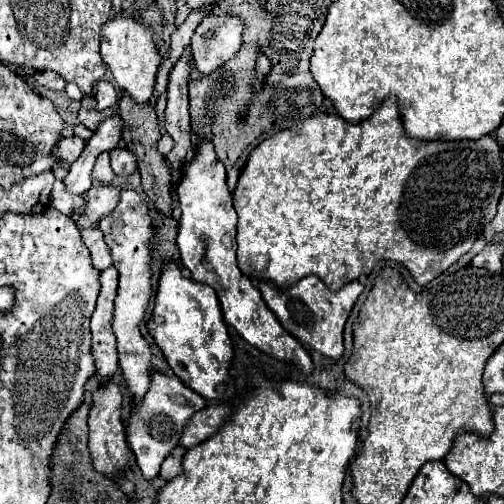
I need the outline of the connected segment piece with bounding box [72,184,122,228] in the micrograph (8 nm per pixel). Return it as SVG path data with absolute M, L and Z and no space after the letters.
M92 186L84 196L86 196L86 206L82 212L72 212L72 220L78 224L78 228L96 228L100 218L108 216L112 208L116 208L120 200L120 186Z

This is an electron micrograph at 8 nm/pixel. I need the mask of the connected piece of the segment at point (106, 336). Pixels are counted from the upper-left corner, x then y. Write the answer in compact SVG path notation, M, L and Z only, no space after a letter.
M114 266L106 268L100 274L100 296L96 310L90 318L92 326L92 354L96 360L96 374L106 380L114 376L118 370L118 352L116 352L116 336L112 332L112 310L114 310L114 296L118 290L118 272Z

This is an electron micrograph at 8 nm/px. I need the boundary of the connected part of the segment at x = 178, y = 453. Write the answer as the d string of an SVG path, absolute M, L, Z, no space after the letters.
M176 446L176 450L168 456L168 460L162 462L162 470L160 470L160 478L164 480L174 480L176 476L180 476L184 472L182 468L182 458L184 458L186 450L182 446Z

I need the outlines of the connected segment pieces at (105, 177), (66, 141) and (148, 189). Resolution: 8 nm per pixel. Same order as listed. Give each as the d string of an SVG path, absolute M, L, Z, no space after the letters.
M102 152L96 160L96 166L94 166L94 172L92 172L92 178L98 180L98 182L112 182L114 180L114 172L110 168L110 158L108 158L108 152Z
M78 136L60 138L54 148L54 156L60 160L60 164L64 168L68 168L80 156L80 152L84 152L84 148L86 148L86 140L78 138Z
M122 92L118 114L124 118L122 138L126 142L126 148L136 156L144 192L148 194L148 198L156 204L156 208L162 214L170 216L170 212L172 212L172 180L170 180L170 170L166 166L166 158L160 156L160 152L156 152L156 144L158 144L158 140L162 136L160 126L158 126L156 108L152 104L136 104L132 100L132 96L128 96L128 92Z

